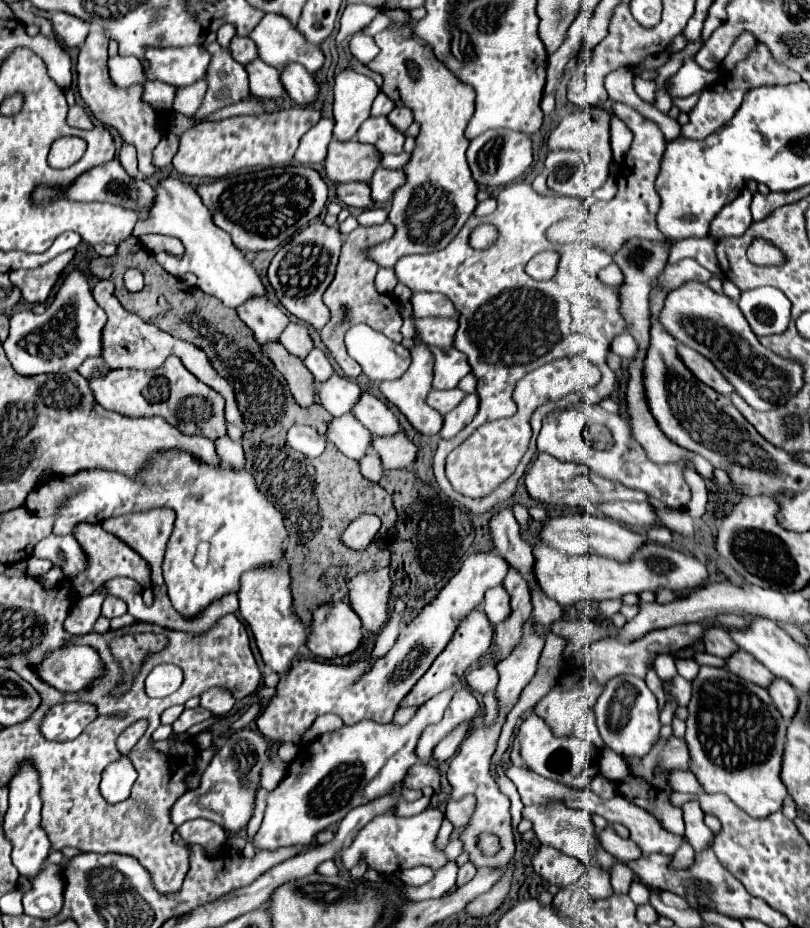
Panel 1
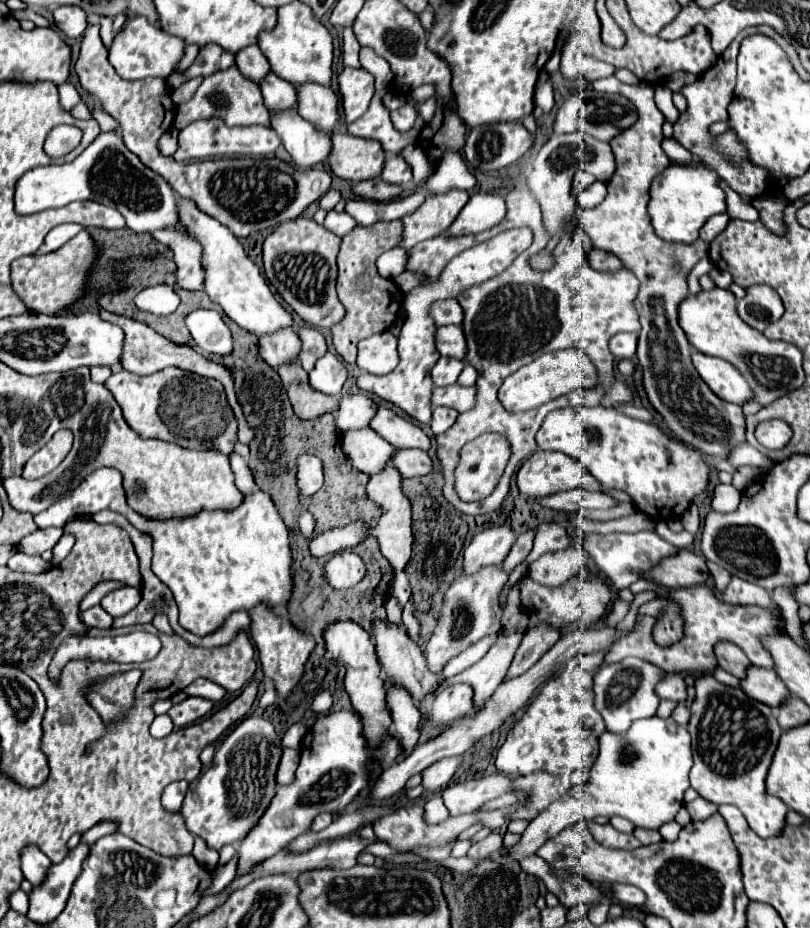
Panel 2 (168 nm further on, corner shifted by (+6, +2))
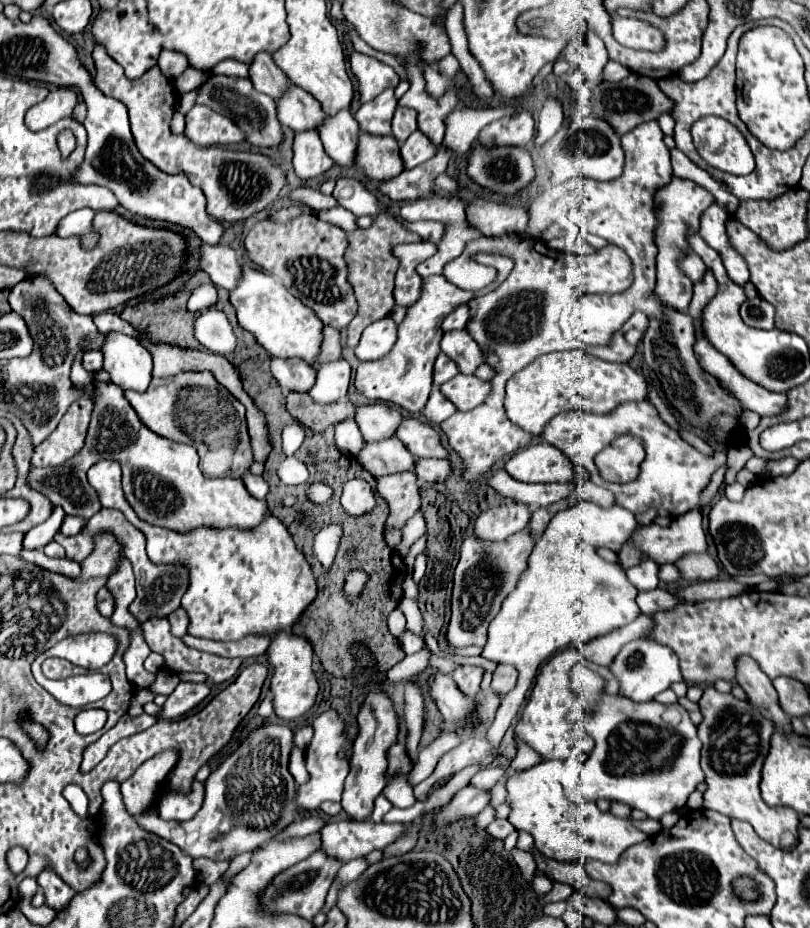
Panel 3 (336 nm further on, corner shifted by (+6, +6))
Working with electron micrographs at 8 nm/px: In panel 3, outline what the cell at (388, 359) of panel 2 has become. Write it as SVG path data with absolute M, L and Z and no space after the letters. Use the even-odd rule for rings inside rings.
M390 316L382 318L378 322L372 322L364 330L364 334L360 338L360 344L356 346L356 356L360 360L382 358L394 346L394 342L396 342L396 330L398 330L398 326L394 324L394 320Z

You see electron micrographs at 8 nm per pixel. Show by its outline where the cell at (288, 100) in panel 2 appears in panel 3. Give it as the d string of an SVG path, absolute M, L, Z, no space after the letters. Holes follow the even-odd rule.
M292 86L292 90L288 90L288 94L284 94L284 98L280 98L278 102L278 118L282 126L304 132L318 130L326 120L326 114L320 108L320 102L312 98L312 94L300 90L298 86Z

